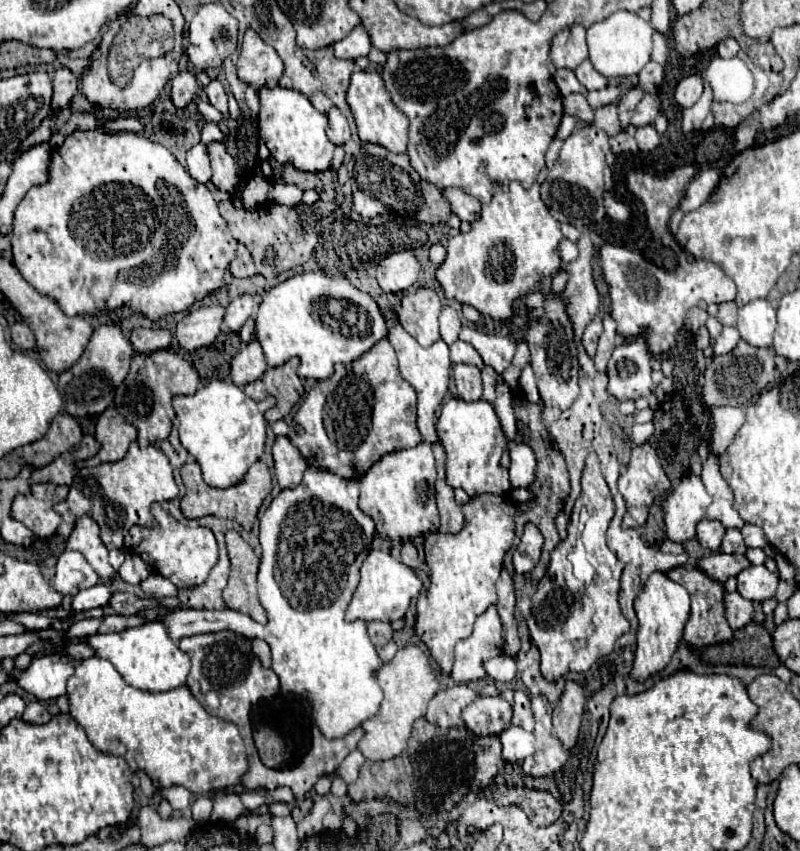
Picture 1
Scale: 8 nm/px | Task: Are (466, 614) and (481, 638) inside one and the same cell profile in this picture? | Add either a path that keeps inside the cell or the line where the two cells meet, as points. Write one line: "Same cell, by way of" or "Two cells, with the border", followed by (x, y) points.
Two cells, with the border (450, 675), (454, 664), (455, 646), (473, 633), (473, 626), (477, 618), (487, 608), (496, 605)

